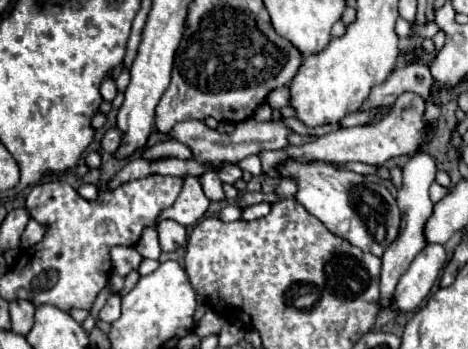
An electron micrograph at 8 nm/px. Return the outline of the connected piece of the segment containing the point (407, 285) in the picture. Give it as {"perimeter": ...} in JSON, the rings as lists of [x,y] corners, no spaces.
{"perimeter":[[[426,245],[408,271],[400,277],[396,287],[396,297],[392,309],[398,311],[414,311],[430,293],[434,281],[438,279],[442,267],[446,263],[446,251],[442,245]]]}

